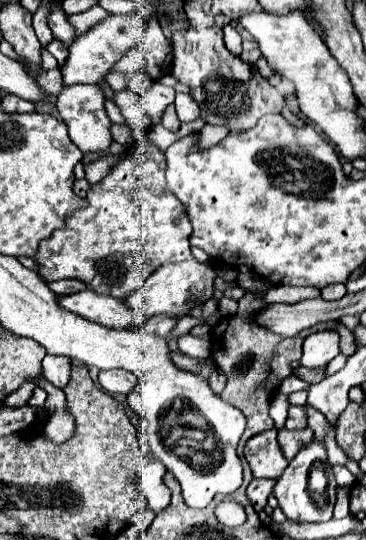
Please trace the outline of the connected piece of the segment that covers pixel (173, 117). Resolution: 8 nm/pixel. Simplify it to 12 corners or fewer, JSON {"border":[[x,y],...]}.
{"border":[[173,104],[167,108],[161,124],[171,132],[179,132],[181,122]]}

